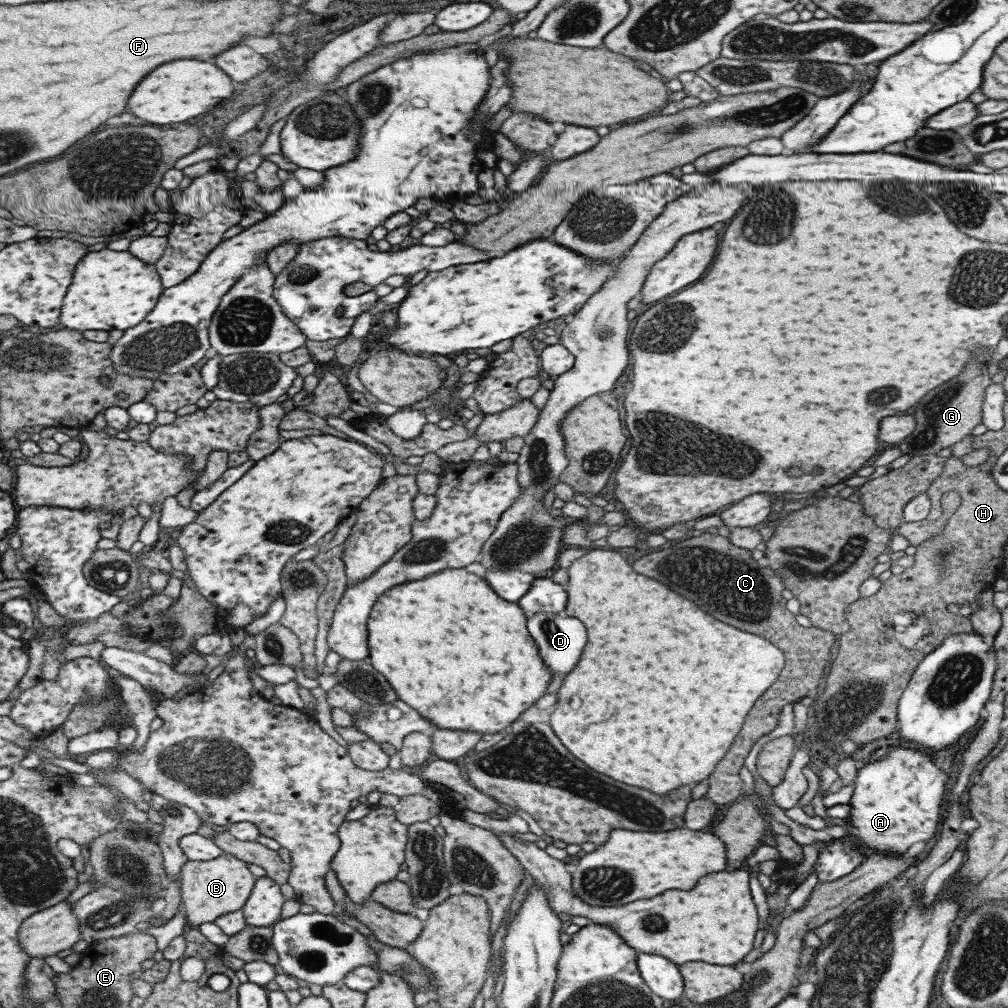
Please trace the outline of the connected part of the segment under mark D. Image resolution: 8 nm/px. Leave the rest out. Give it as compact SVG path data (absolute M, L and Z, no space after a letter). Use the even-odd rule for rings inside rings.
M537 612L526 616L529 636L551 672L569 672L585 646L585 626L559 613Z

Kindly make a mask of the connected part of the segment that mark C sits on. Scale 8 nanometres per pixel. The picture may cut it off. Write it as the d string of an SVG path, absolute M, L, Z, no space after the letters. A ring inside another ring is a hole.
M708 531L681 540L669 548L646 554L631 565L633 572L665 584L669 590L677 592L685 600L691 600L715 620L721 620L723 624L729 624L737 630L757 634L784 653L785 662L778 678L765 690L765 696L753 704L749 716L745 716L745 724L737 734L737 740L733 740L729 752L717 764L713 776L707 778L709 790L704 796L716 807L727 806L742 797L743 782L737 773L741 770L743 759L752 744L777 725L783 703L795 703L799 698L814 692L823 668L830 663L829 648L835 640L834 634L829 631L803 627L795 621L794 615L785 608L786 600L781 597L782 581L774 570L754 560L749 552L733 546L727 537ZM715 566L725 566L725 574L721 570L717 572Z

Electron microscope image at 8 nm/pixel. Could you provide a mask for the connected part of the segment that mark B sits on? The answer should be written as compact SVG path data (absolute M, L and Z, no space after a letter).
M219 855L211 860L185 861L181 866L181 886L179 909L185 915L188 926L198 926L240 908L248 900L256 878L249 872L244 860L232 855Z

